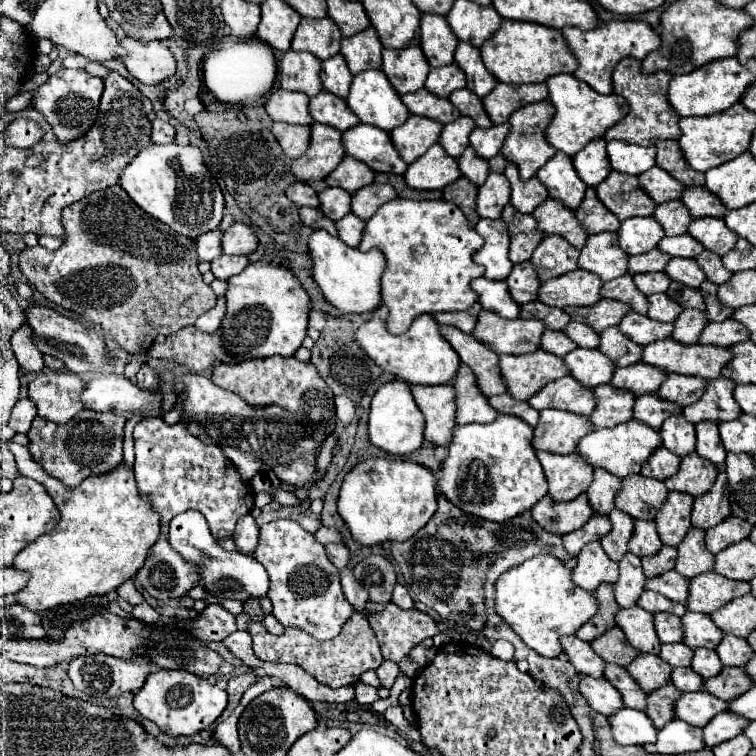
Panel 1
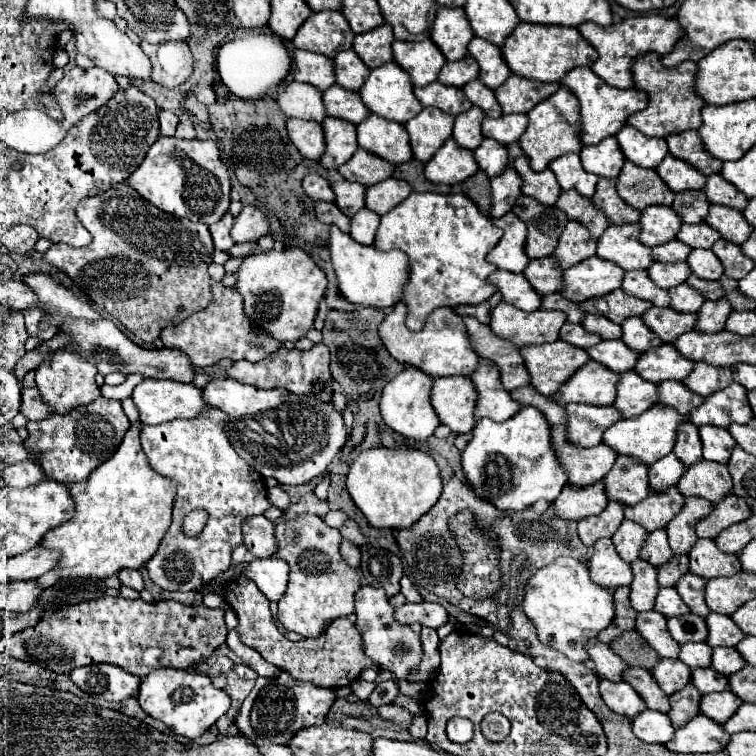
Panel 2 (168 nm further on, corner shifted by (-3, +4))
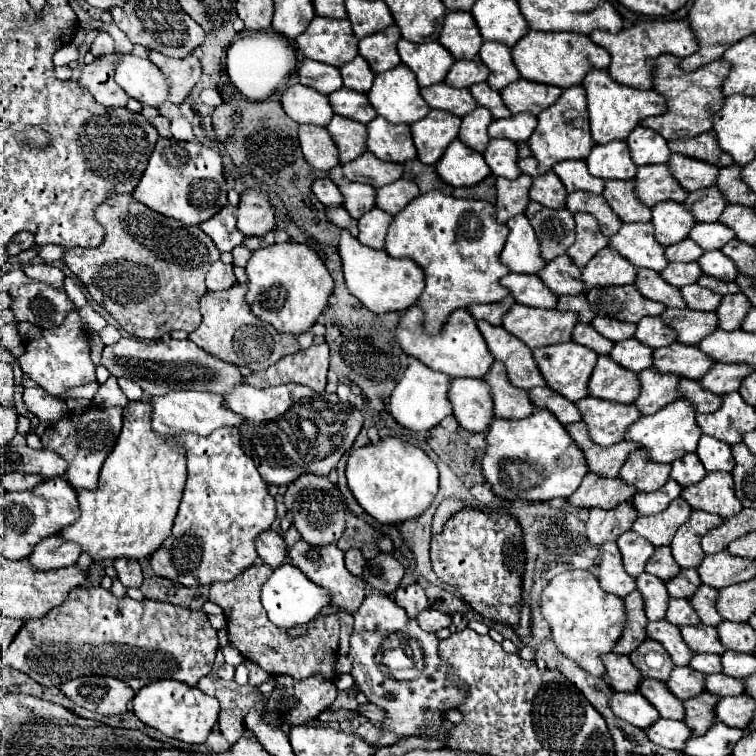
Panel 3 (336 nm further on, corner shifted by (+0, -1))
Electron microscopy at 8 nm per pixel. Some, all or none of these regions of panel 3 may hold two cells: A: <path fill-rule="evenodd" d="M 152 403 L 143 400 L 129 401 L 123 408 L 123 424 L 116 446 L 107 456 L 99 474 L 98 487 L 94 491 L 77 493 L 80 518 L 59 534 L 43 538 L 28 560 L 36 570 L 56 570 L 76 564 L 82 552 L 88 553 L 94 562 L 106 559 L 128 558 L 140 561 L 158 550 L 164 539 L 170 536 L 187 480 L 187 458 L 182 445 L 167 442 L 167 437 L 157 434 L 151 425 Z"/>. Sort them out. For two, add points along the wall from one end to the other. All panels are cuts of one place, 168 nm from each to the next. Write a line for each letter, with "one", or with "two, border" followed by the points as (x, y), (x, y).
A: two, border (58, 535), (74, 541), (82, 551)

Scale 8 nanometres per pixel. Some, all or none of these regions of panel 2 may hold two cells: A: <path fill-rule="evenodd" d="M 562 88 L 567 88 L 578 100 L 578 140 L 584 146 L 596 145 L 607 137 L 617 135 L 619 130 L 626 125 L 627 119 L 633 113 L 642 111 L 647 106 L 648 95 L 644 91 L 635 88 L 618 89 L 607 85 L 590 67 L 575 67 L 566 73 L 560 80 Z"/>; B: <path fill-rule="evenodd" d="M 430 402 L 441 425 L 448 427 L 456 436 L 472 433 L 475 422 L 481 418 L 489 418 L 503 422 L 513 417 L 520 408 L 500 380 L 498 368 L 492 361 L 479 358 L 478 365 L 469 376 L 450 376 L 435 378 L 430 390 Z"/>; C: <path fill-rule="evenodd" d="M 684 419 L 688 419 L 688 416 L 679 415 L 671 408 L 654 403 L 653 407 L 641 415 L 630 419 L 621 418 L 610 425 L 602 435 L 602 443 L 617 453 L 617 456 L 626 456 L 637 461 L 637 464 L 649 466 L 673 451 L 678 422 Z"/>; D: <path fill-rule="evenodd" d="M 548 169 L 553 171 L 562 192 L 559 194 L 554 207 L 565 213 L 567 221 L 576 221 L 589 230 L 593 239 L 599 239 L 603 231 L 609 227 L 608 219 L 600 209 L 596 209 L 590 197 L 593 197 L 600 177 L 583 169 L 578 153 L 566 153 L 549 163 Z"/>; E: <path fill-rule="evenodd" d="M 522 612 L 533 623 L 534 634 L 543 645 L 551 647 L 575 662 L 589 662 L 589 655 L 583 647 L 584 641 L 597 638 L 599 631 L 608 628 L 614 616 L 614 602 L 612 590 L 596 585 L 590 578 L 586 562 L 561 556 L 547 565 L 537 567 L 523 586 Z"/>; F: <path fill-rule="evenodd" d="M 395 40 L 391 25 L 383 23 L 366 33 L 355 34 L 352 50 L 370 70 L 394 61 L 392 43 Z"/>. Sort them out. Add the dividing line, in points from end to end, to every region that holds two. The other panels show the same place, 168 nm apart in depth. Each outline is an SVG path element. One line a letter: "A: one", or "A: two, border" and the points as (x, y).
A: one
B: two, border (468, 376), (469, 383), (476, 396), (472, 411), (475, 420)
C: one
D: two, border (562, 191), (572, 188), (582, 196), (589, 198)
E: one
F: one

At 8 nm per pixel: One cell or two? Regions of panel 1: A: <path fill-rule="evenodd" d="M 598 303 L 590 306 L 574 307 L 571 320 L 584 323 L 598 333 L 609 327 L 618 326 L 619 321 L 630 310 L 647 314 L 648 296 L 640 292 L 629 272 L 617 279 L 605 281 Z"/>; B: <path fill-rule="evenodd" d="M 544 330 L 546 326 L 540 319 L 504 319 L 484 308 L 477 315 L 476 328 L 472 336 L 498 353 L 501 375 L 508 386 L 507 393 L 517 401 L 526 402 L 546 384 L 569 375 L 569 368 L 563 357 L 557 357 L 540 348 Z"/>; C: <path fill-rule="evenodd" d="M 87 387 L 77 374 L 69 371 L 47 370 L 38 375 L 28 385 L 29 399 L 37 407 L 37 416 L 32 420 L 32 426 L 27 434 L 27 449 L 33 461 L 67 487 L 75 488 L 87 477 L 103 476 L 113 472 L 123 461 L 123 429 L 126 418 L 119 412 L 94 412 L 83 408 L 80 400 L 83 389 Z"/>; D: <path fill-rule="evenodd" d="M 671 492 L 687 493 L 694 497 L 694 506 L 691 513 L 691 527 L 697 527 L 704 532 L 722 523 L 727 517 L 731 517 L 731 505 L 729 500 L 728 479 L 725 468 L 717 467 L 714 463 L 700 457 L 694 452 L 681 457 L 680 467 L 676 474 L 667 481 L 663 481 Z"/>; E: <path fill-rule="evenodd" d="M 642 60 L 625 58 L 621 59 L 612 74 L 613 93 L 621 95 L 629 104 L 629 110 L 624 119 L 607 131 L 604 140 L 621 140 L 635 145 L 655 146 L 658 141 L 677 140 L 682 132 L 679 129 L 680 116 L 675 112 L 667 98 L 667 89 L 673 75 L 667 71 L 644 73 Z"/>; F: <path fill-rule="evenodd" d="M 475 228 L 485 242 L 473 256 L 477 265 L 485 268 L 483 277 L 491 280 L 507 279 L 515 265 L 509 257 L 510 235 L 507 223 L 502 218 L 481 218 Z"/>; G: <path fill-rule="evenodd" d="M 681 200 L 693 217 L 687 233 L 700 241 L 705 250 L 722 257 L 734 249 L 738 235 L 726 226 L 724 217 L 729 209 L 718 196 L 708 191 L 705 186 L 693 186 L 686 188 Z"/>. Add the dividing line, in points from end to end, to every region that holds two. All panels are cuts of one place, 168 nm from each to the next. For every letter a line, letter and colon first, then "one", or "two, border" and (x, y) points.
A: two, border (603, 298), (614, 298), (625, 302), (631, 309)
B: two, border (539, 348), (523, 354), (503, 353), (499, 356)
C: two, border (82, 407), (64, 424), (58, 424), (37, 416)
D: two, border (720, 469), (709, 490), (694, 498)
E: one
F: one
G: two, border (723, 218), (718, 216), (700, 216), (693, 219)

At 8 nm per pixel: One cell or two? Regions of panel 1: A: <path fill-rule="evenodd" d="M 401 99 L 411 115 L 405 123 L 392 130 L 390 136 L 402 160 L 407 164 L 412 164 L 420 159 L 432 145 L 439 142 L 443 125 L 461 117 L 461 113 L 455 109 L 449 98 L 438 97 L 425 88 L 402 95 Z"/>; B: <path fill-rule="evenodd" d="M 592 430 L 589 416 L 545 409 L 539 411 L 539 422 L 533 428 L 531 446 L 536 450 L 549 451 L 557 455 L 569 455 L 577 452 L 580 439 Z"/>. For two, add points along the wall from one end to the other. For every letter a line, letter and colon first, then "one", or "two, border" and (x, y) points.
A: two, border (411, 114), (429, 117), (442, 125)
B: one

